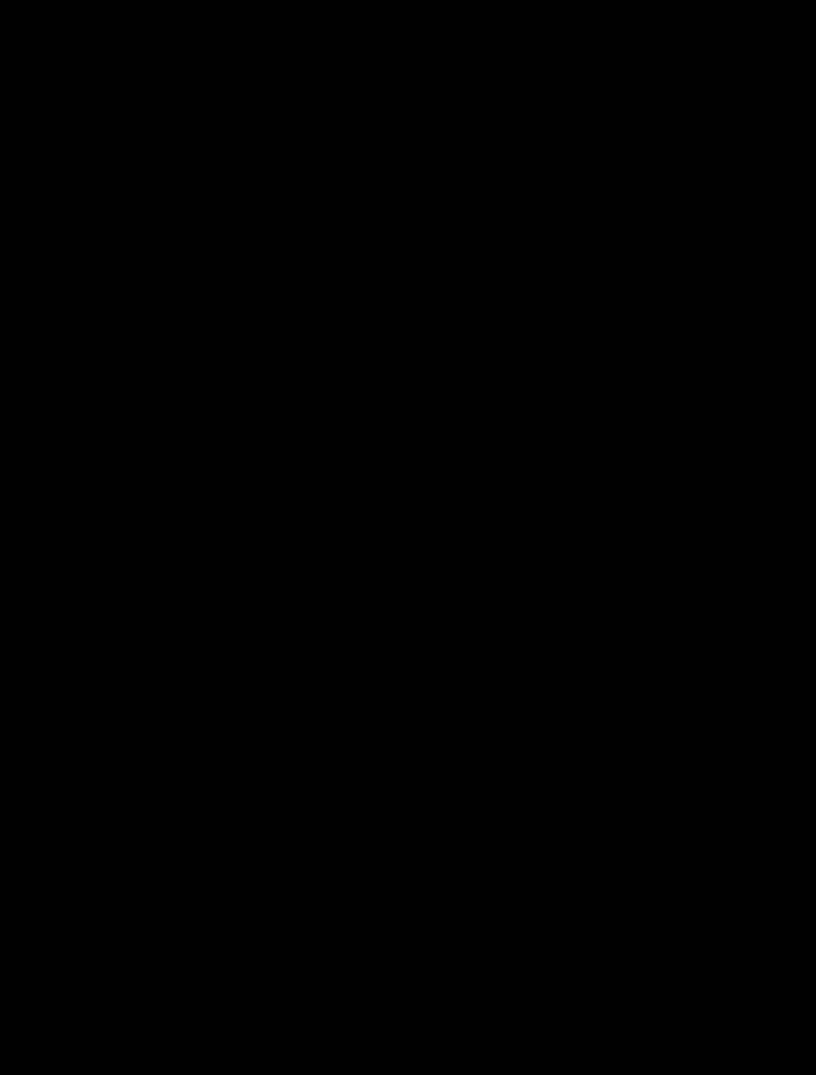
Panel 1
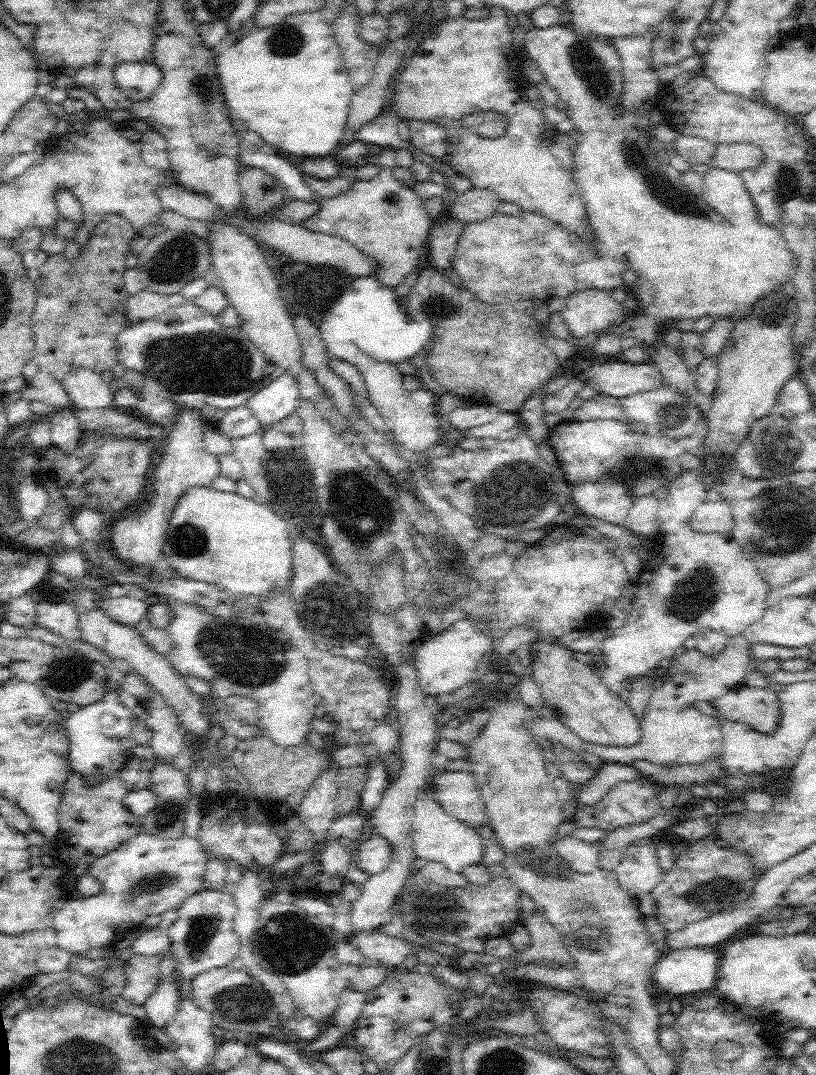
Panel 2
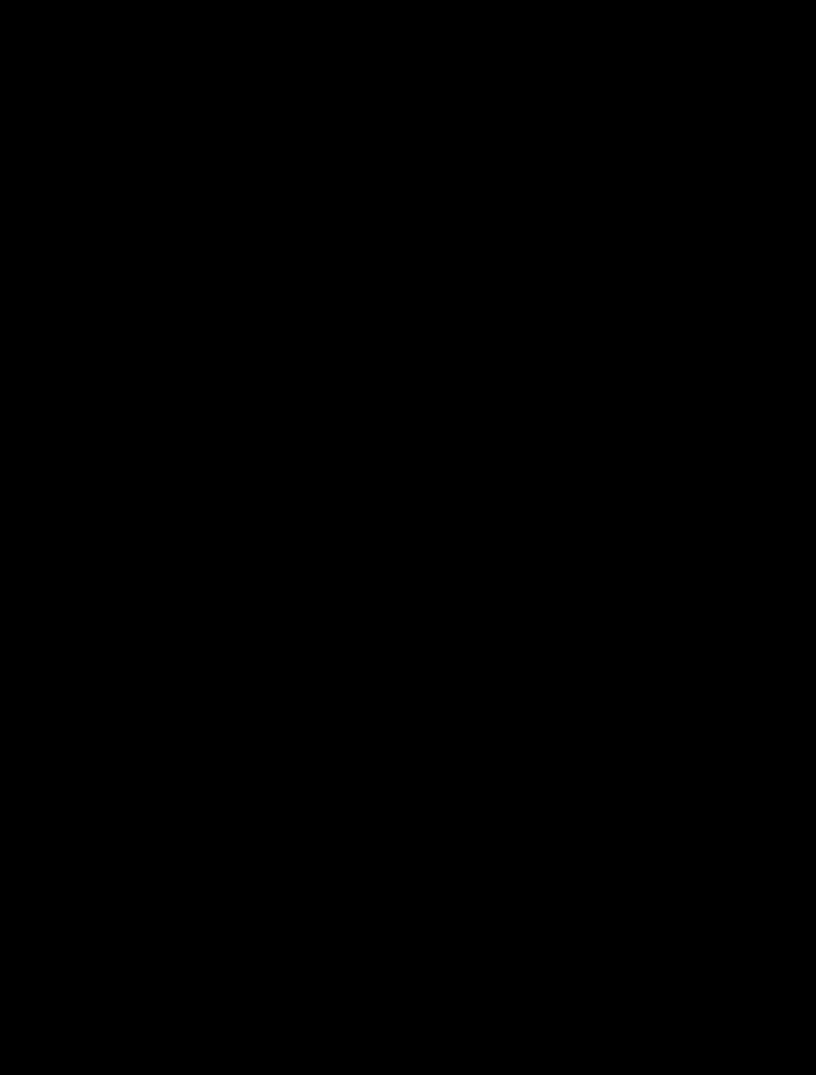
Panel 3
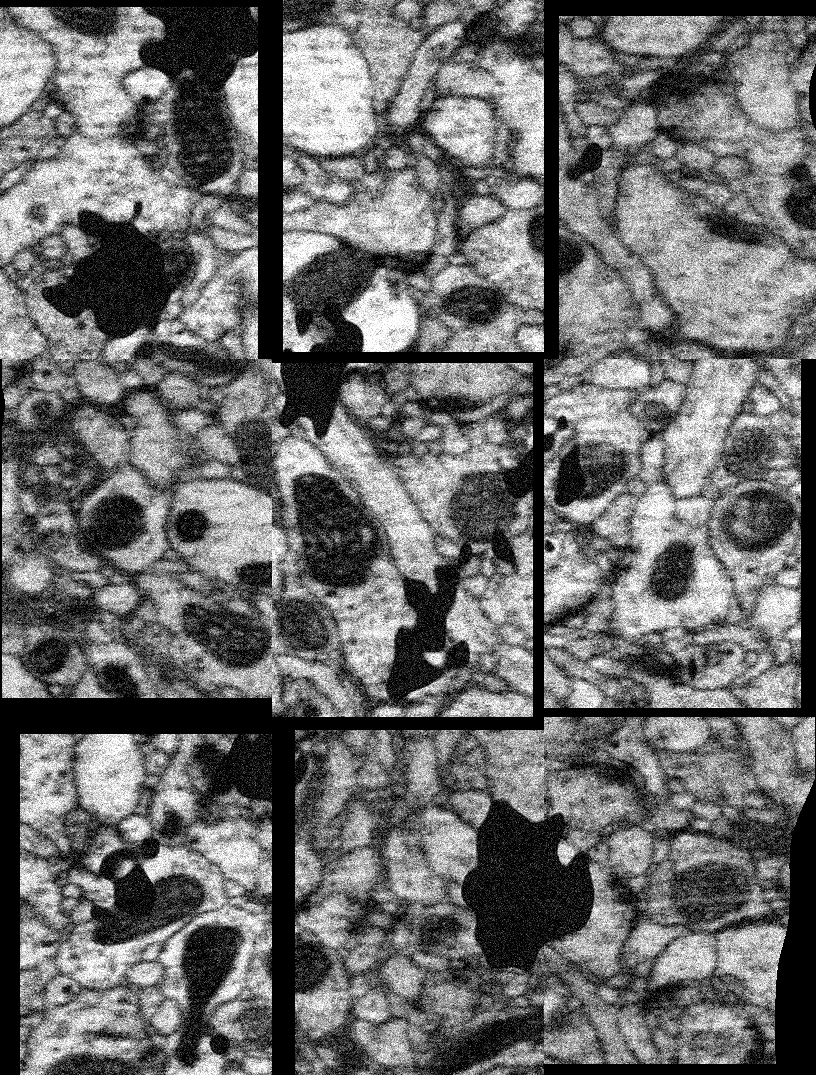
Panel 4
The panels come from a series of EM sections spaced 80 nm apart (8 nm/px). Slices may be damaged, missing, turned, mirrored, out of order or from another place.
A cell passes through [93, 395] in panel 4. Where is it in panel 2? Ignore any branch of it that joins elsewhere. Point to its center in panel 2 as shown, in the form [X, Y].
[89, 392]

